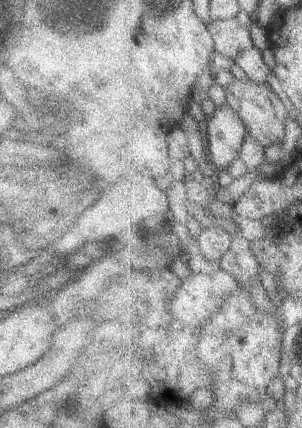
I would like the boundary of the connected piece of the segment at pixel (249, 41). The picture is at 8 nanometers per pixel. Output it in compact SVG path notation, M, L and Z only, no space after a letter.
M236 17L213 20L209 24L209 31L215 42L215 52L233 61L242 51L255 46L251 30L248 26L242 26Z

